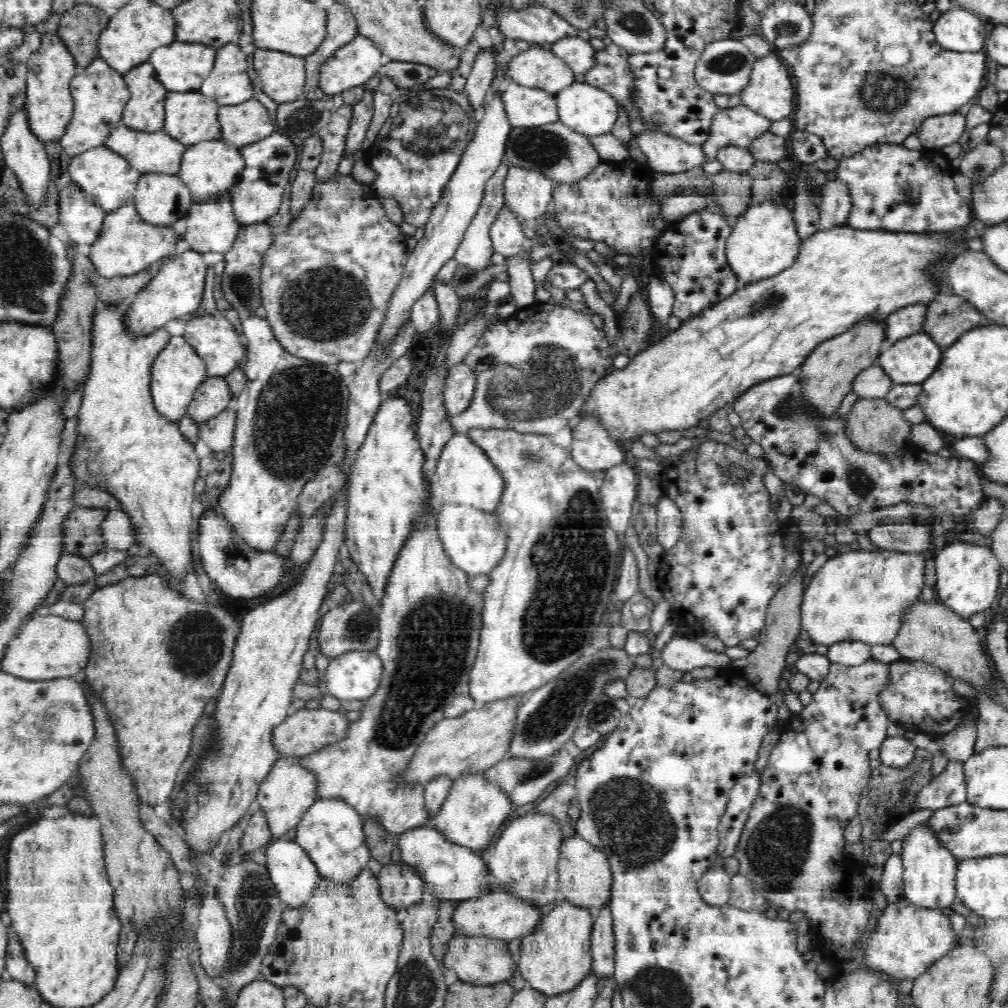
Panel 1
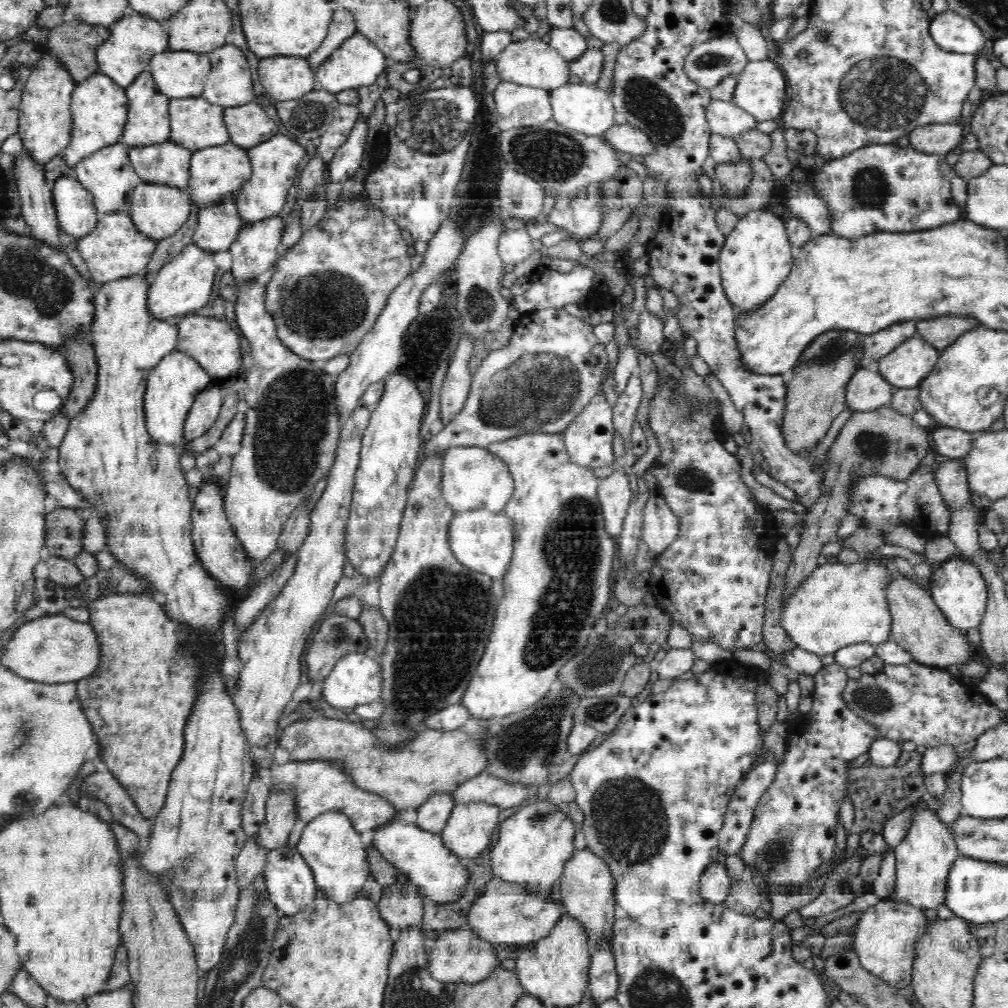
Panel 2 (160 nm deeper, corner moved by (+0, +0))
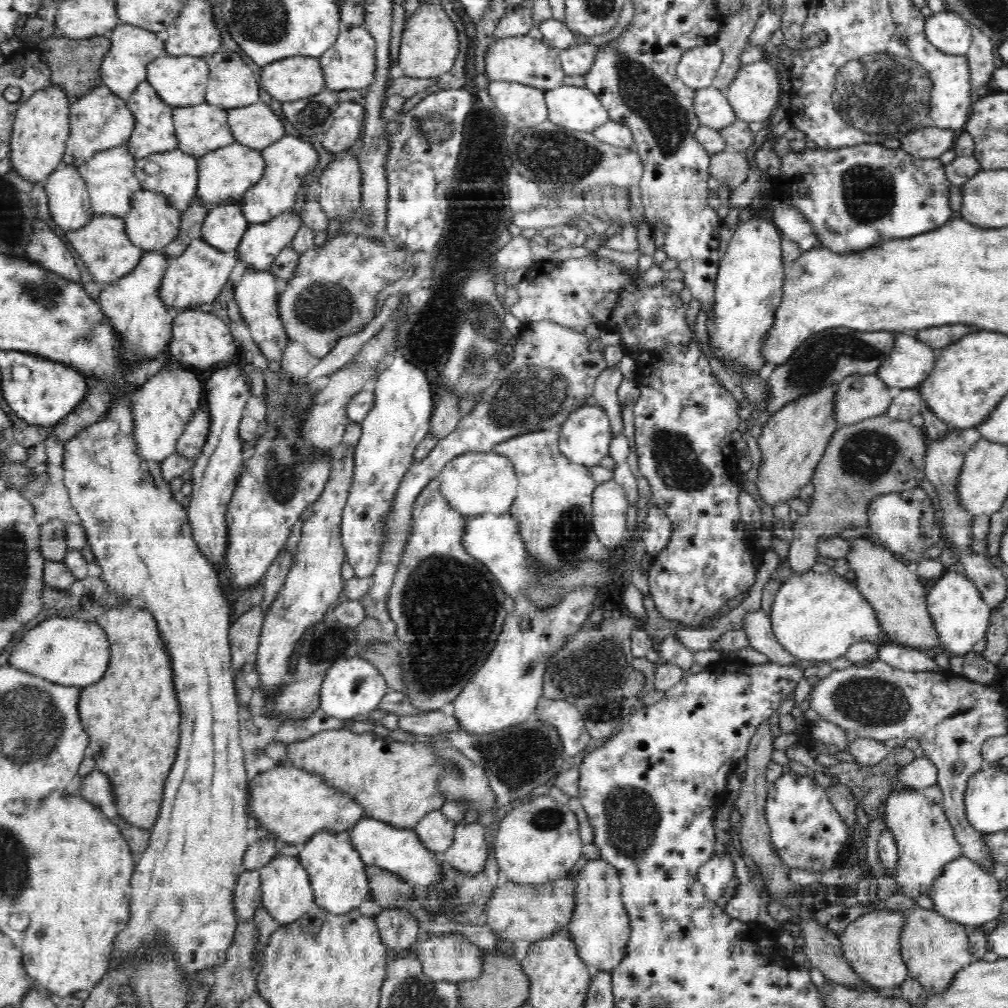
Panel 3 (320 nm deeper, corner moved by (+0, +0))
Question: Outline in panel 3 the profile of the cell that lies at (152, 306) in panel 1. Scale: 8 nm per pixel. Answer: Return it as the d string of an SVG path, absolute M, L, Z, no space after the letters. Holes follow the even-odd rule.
M202 238L193 240L180 256L167 259L166 272L159 286L160 301L167 309L172 306L176 310L214 303L228 282L235 264L234 257L227 252L206 244Z

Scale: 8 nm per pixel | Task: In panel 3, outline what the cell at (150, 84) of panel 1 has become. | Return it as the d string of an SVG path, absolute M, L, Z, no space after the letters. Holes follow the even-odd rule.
M146 79L138 84L136 91L126 101L135 122L134 130L131 131L130 138L126 140L126 147L135 159L146 158L148 154L154 154L155 151L170 151L178 148L173 123L173 108L158 97L153 86Z

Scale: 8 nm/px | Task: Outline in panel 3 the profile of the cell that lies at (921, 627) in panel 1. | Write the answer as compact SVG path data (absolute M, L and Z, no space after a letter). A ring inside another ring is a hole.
M871 535L854 538L845 558L848 560L850 573L855 577L858 589L873 605L884 631L888 630L892 634L900 630L900 644L907 647L918 646L930 650L938 646L940 635L926 606L926 590L913 568L898 561L897 557L878 544Z

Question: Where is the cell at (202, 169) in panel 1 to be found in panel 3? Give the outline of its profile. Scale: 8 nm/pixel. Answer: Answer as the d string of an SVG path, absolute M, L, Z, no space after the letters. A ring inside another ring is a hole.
M234 142L212 150L198 158L197 196L206 210L230 202L238 204L243 194L262 178L264 166L262 153L258 149L251 149L240 143Z

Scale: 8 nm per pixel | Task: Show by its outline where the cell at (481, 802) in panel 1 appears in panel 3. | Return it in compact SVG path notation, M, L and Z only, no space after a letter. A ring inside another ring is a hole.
M482 821L471 823L460 822L455 826L454 843L444 853L445 862L458 872L480 874L484 870L488 856L488 832Z

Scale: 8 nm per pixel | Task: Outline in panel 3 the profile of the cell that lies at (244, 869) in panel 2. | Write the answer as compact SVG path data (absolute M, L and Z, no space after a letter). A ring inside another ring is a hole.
M249 869L240 874L234 893L237 918L254 918L262 898L260 875L260 871Z

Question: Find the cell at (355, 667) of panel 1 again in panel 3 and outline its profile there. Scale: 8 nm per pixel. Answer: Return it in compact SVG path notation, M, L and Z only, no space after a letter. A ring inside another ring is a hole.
M357 655L354 657L342 656L326 673L319 692L320 710L328 716L334 716L340 720L355 720L367 716L380 700L386 696L387 682L377 669L377 666Z

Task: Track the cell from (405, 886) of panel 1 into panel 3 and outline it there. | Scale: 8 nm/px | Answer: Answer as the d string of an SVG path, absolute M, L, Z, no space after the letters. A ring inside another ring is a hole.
M405 908L383 909L377 918L381 941L388 947L390 960L405 955L405 950L416 942L418 921Z

